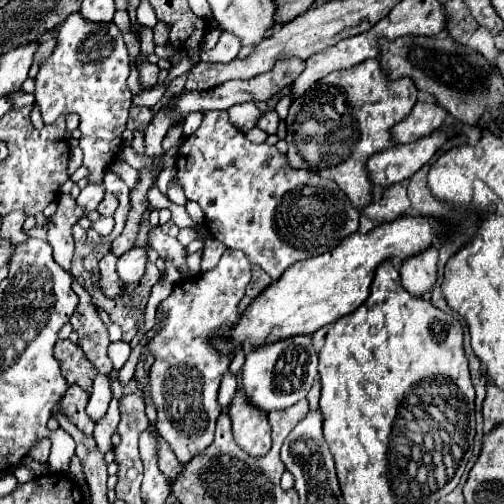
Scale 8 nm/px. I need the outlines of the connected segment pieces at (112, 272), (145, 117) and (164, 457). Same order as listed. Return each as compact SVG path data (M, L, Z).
M108 253L100 261L100 289L104 291L104 295L108 299L122 297L126 291L126 283L122 283L118 273L116 273L116 261L118 261L118 257L112 253Z
M130 107L130 117L128 117L128 129L134 131L134 129L142 129L146 131L146 127L150 125L152 121L152 111L148 107Z
M160 439L160 451L158 451L158 467L164 473L164 477L172 483L176 479L176 475L180 475L180 463L176 459L176 455L172 453L172 449L166 445L164 439Z

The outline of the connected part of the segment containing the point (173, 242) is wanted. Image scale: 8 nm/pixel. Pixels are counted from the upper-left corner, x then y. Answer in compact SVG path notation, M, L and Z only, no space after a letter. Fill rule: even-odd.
M160 227L156 229L150 229L150 243L152 243L152 249L166 261L172 261L174 267L180 271L182 279L188 279L188 265L186 265L186 247L182 247L178 243L178 239L174 237L168 237L162 233Z

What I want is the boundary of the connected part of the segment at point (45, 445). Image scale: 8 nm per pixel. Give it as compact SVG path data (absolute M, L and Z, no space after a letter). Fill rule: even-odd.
M44 438L32 447L27 456L39 462L47 462L50 454L50 448L50 440L48 438Z

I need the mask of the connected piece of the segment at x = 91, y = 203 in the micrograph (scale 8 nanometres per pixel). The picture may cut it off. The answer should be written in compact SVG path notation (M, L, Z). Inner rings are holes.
M88 183L88 185L80 191L80 195L76 197L76 201L78 201L78 205L80 205L82 209L94 211L94 209L100 205L104 193L106 193L106 191L104 191L104 185L102 185L102 183L98 183L98 185Z

